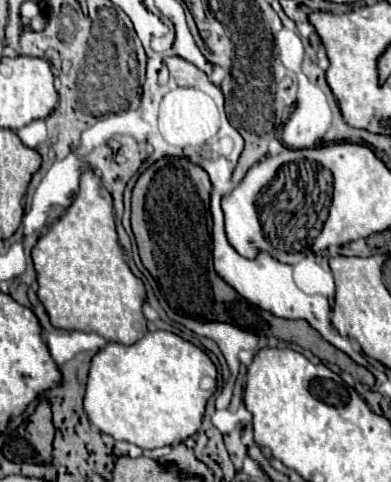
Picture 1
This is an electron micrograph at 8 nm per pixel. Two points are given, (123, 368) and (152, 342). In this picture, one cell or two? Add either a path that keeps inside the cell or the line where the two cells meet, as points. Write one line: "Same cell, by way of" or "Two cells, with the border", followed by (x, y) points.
Same cell, by way of (143, 360)

